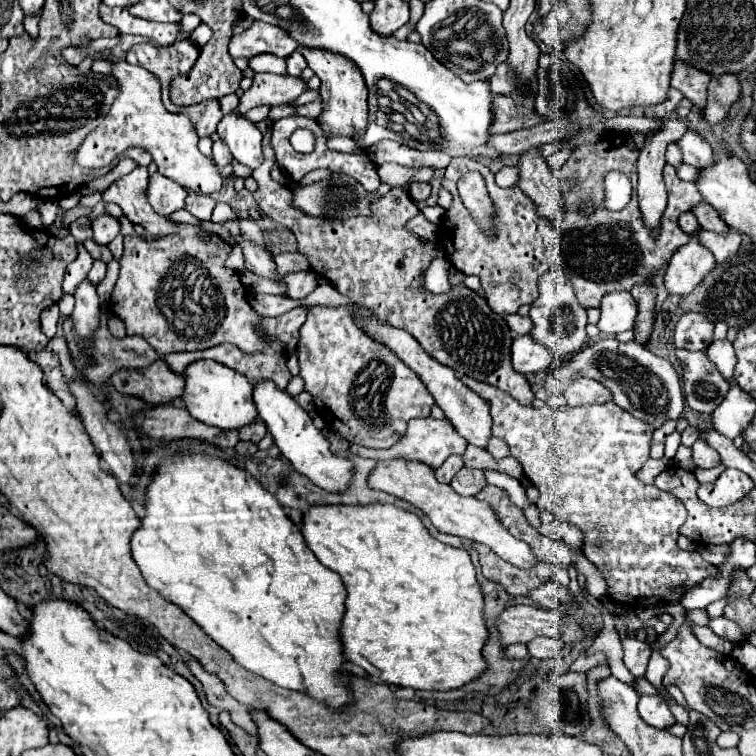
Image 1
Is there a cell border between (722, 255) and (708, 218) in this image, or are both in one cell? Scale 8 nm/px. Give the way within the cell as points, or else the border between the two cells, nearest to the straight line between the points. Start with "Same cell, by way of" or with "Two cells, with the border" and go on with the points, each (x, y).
Two cells, with the border (701, 229), (706, 231), (713, 231), (717, 234), (728, 234), (729, 232), (731, 232), (732, 229)

